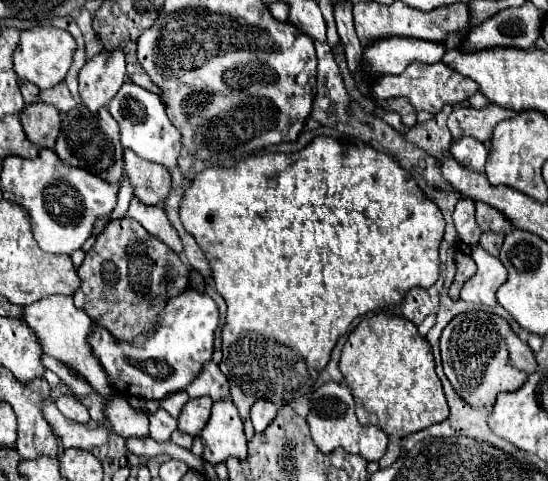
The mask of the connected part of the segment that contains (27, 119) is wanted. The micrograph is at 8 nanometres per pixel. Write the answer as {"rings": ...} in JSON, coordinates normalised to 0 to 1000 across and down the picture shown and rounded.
{"rings":[[[77,212],[51,216],[47,229],[36,237],[36,254],[58,299],[73,308],[99,308],[113,266],[109,229],[102,229],[102,220]]]}

